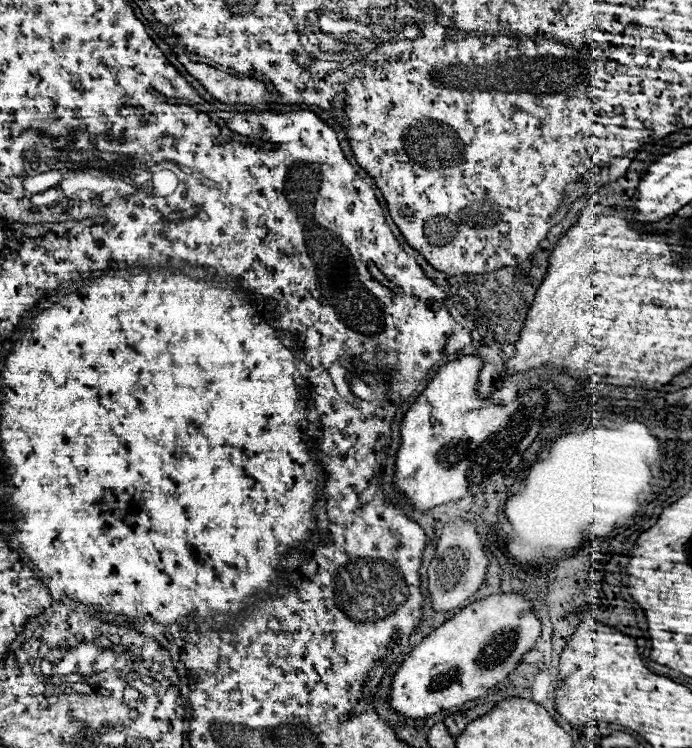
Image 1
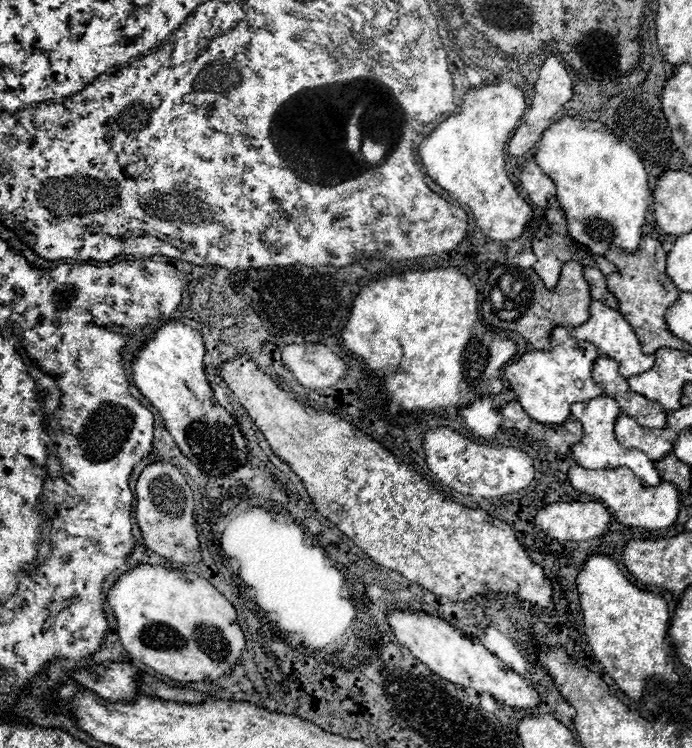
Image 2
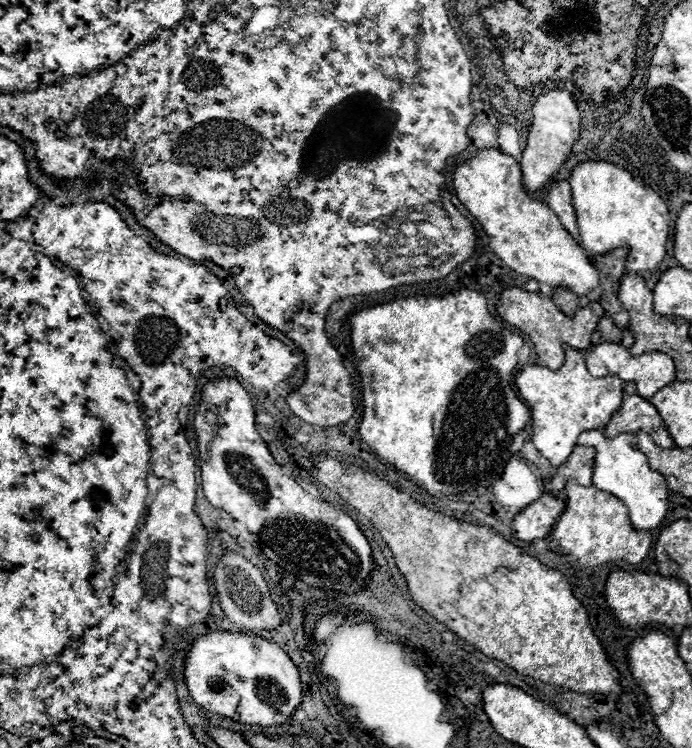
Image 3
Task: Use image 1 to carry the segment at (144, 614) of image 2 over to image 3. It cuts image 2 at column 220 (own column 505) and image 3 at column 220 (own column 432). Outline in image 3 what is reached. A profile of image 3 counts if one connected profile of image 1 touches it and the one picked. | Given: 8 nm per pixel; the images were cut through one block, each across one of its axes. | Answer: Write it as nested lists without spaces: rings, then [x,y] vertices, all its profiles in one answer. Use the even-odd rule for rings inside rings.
[[[212,630],[196,636],[184,660],[184,680],[196,704],[244,724],[282,724],[302,700],[300,674],[290,656],[278,644],[244,632]]]

